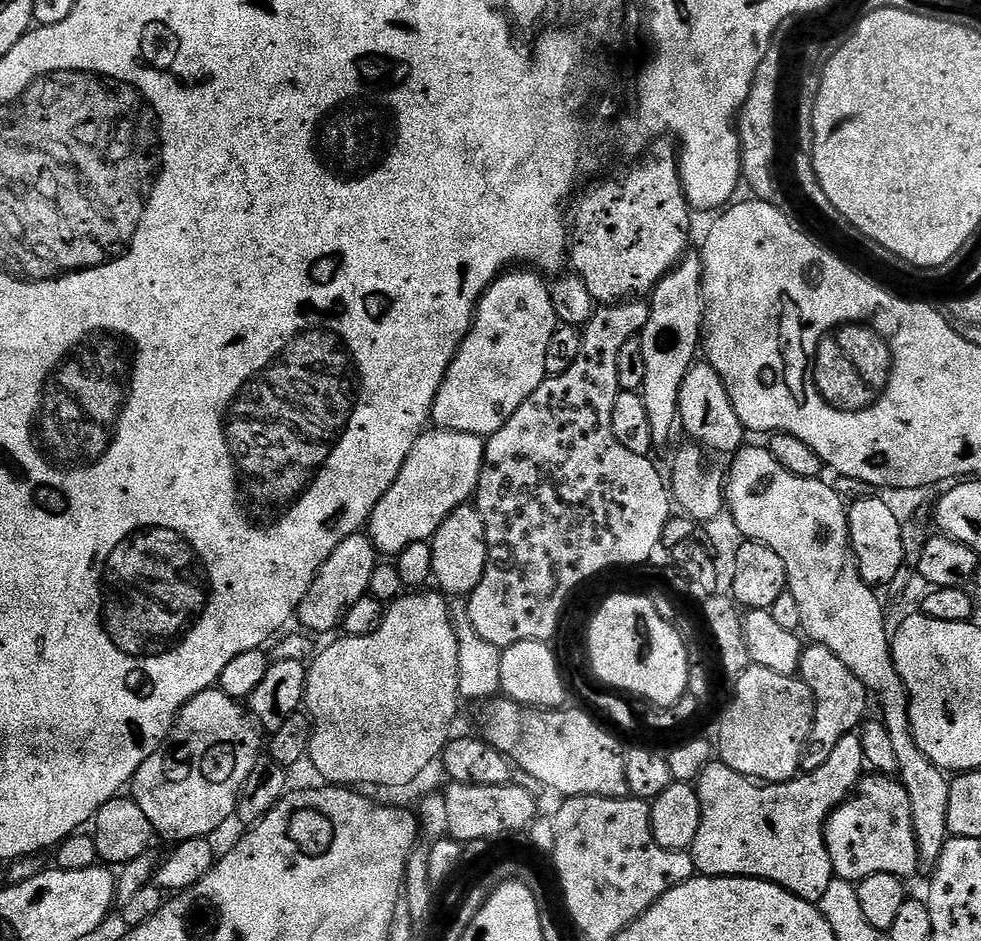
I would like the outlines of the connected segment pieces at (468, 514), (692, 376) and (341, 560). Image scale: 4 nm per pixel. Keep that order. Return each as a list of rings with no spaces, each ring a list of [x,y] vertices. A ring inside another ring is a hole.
[[[461,506],[456,508],[442,526],[432,536],[432,580],[435,587],[448,598],[466,598],[482,580],[482,570],[486,570],[486,530],[482,526],[482,518],[475,507]]]
[[[697,362],[682,378],[680,397],[678,398],[680,415],[679,427],[689,436],[689,441],[695,442],[701,449],[712,452],[728,452],[735,454],[745,447],[746,429],[744,423],[738,418],[734,406],[730,402],[730,394],[718,378],[718,374],[706,362]],[[697,440],[697,441],[696,441]],[[709,448],[709,449],[708,449]]]
[[[357,534],[346,538],[330,554],[330,558],[316,571],[310,590],[304,595],[304,601],[298,609],[298,621],[301,629],[312,632],[332,632],[341,627],[344,616],[363,596],[368,595],[370,574],[374,574],[378,563],[378,553],[372,539],[366,534]]]

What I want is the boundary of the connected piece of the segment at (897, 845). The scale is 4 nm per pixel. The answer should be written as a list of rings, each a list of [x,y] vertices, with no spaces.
[[[883,774],[865,775],[860,783],[857,784],[856,791],[853,792],[844,803],[838,805],[835,810],[832,811],[831,816],[828,817],[824,829],[824,841],[828,844],[828,853],[830,854],[833,873],[842,880],[859,882],[866,878],[870,878],[870,874],[894,874],[901,878],[909,878],[908,876],[917,875],[920,867],[920,863],[918,862],[918,842],[916,841],[916,835],[914,834],[914,818],[910,814],[910,794],[906,794],[906,790],[899,779],[891,776],[885,776]]]

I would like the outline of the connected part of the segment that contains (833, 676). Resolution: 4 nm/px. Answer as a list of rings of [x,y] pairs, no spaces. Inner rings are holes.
[[[809,643],[805,647],[798,676],[806,682],[806,686],[810,686],[816,703],[812,733],[804,747],[804,757],[800,760],[804,772],[813,772],[822,766],[822,762],[826,762],[826,758],[830,758],[830,754],[834,754],[834,746],[838,746],[842,738],[853,735],[865,723],[869,715],[870,693],[862,681],[850,674],[838,654],[834,654],[834,650],[826,650],[826,646],[821,644]]]

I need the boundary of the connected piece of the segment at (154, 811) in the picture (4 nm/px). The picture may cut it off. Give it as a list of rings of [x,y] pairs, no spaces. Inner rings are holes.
[[[210,687],[199,692],[193,700],[188,700],[176,715],[176,725],[166,743],[153,756],[146,758],[146,762],[142,762],[130,785],[131,799],[142,806],[142,814],[150,818],[153,833],[157,837],[165,836],[171,842],[202,840],[211,837],[211,832],[218,831],[228,819],[231,821],[236,815],[242,786],[262,755],[260,736],[261,729],[247,707],[221,692],[219,687]]]

